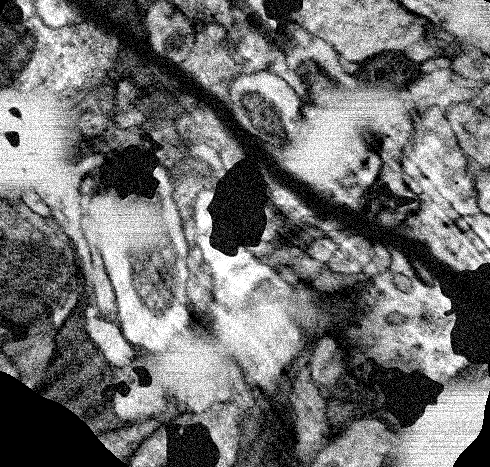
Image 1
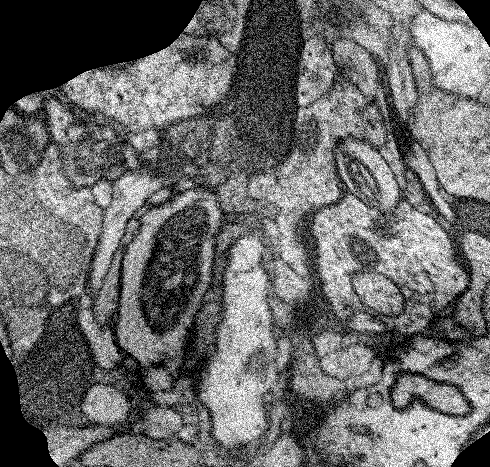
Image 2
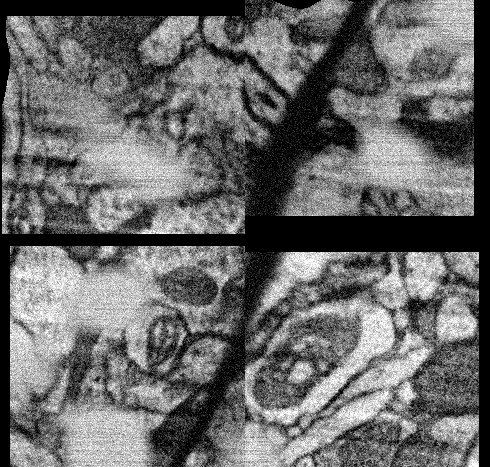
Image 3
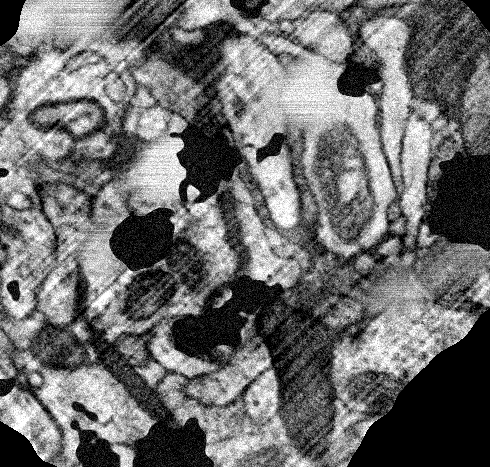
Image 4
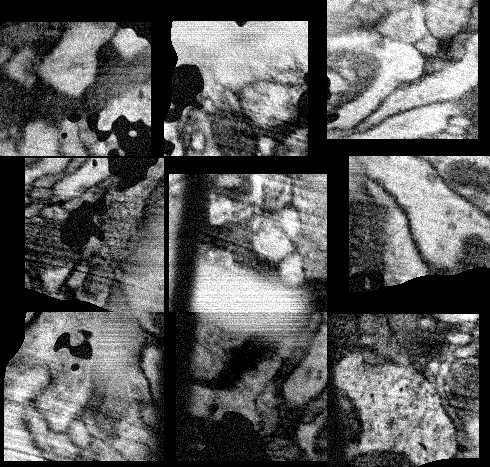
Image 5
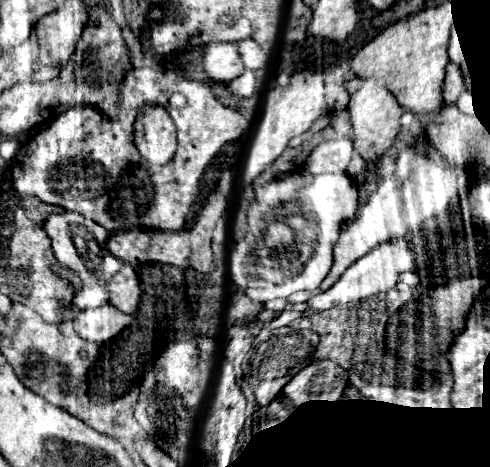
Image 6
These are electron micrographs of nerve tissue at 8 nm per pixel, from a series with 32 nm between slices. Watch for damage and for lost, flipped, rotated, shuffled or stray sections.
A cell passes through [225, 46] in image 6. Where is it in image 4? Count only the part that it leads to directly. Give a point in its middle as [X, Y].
[152, 126]

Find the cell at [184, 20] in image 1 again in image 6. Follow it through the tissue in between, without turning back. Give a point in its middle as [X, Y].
[97, 326]

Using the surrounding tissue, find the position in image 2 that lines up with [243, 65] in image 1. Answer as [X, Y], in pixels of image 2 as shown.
[363, 138]

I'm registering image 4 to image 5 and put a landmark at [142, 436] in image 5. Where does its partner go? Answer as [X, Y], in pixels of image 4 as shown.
[216, 411]

